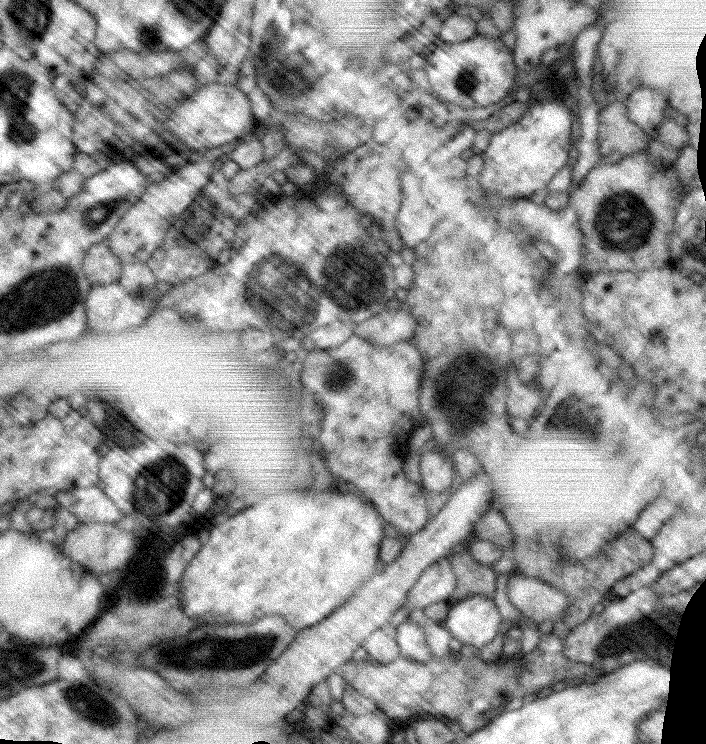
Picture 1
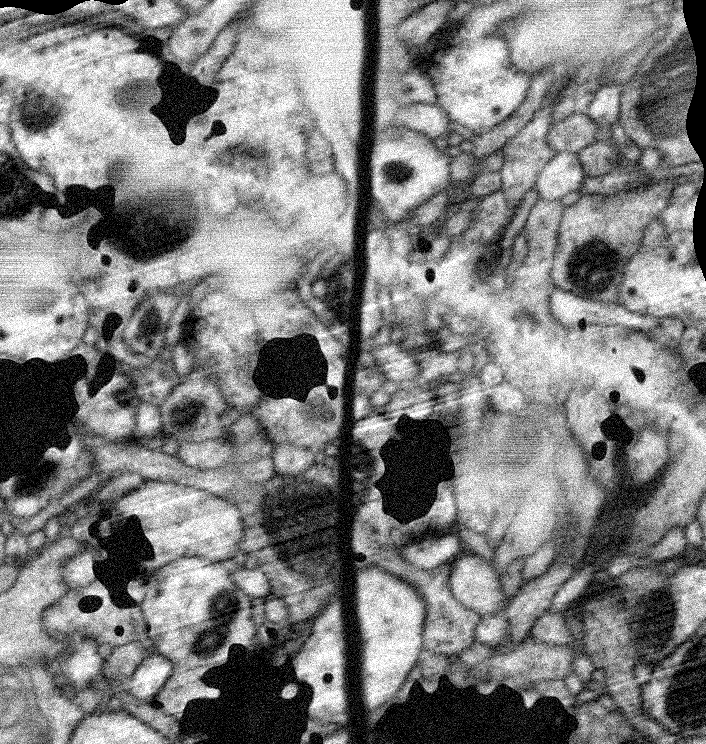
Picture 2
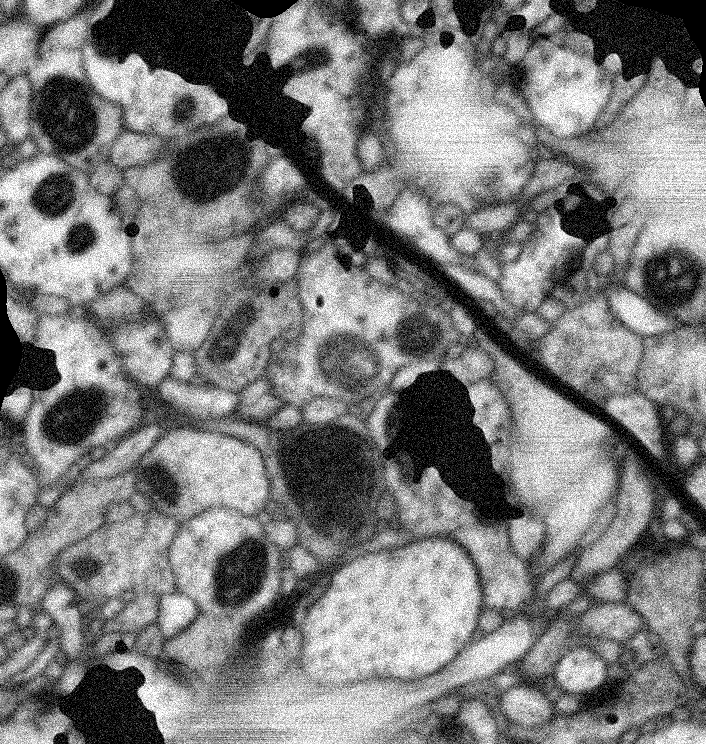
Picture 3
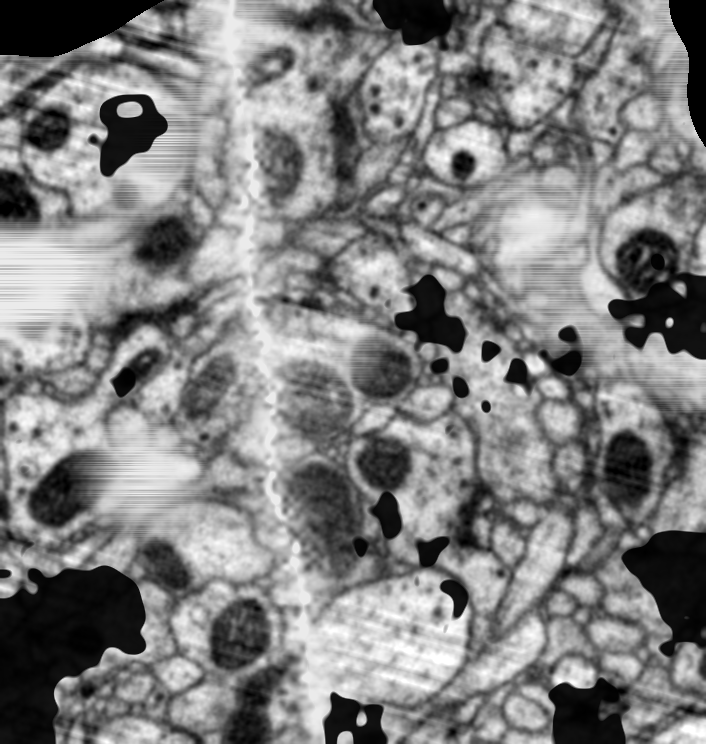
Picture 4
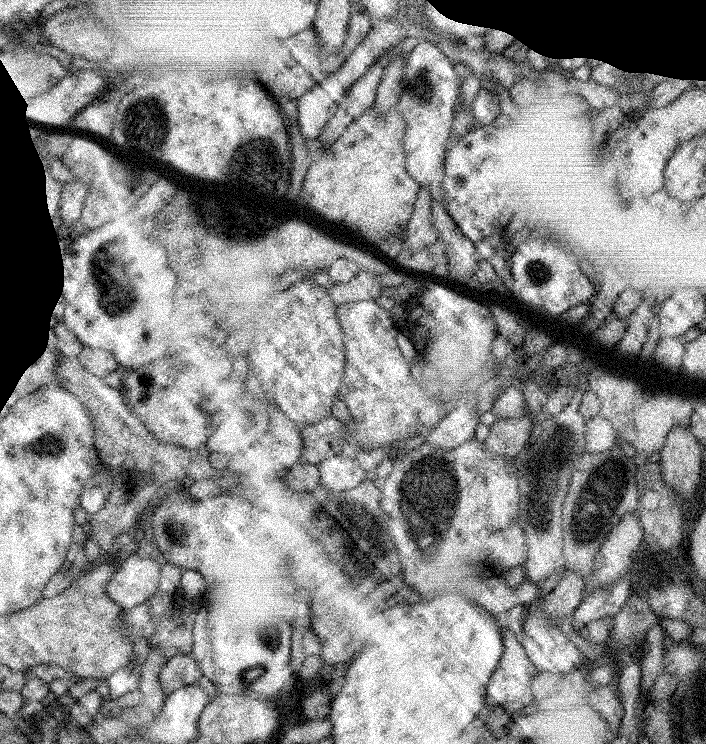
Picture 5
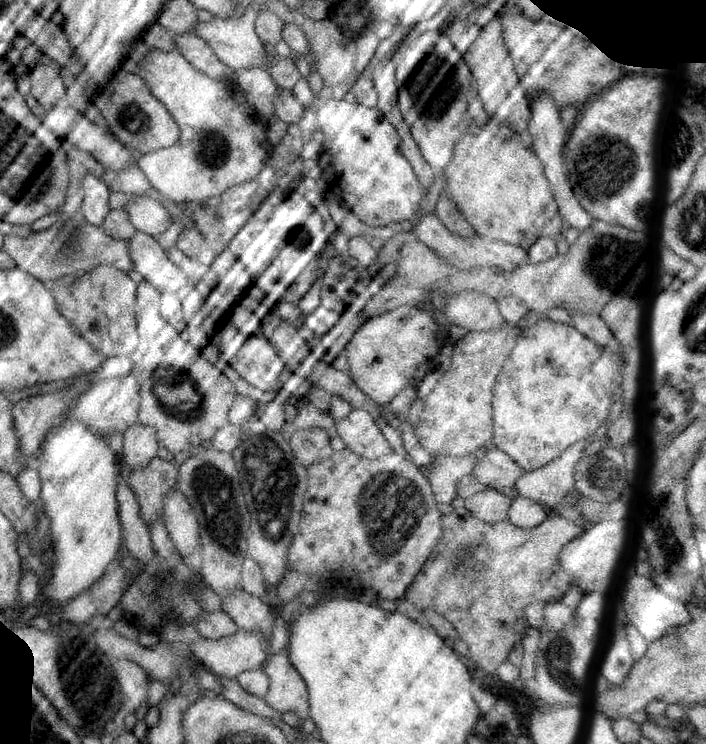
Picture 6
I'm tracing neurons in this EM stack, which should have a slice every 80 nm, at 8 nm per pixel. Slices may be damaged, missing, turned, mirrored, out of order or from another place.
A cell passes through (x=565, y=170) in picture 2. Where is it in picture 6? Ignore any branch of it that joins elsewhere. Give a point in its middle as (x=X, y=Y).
(x=151, y=262)

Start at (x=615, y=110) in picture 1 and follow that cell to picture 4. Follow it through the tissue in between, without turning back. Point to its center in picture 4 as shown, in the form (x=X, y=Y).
(x=609, y=187)

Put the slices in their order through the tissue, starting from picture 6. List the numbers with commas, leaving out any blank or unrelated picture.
6, 5, 2, 3, 4, 1

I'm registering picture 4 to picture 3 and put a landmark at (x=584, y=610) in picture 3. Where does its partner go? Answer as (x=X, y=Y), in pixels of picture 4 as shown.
(x=573, y=624)

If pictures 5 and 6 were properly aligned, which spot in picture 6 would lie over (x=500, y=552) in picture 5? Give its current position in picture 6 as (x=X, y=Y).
(x=309, y=561)

